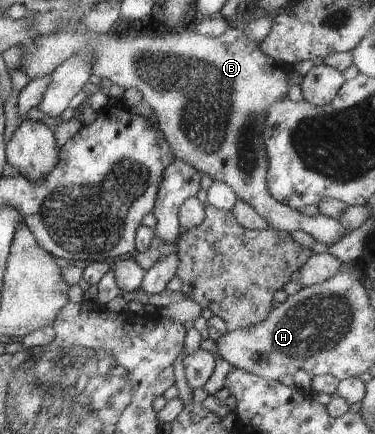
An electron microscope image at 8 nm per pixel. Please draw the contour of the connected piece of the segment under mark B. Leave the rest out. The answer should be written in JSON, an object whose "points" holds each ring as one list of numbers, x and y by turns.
{"points":[[190,24,164,36,143,34,129,36,125,32,115,34,112,31,103,34,61,32,61,34,39,35,23,46,21,68,29,76,29,80,51,76,57,67,83,48,89,48,95,54,90,74,107,78,113,85,125,90,136,88,141,92,143,101,149,104,154,112,157,127,164,133,165,140,172,145,175,159,193,165,193,168,198,169,202,175,207,174,213,181,227,184,239,200,252,205,268,221,269,227,277,228,279,232,303,230,313,236,316,242,326,244,328,247,350,232,339,219,321,213,312,217,305,216,301,211,289,208,288,204,281,204,269,192,267,182,269,156,265,152,264,140,269,106,277,100,287,99,289,88,295,83,301,84,303,75,297,72,294,66,289,68,288,65,273,60,260,48,259,43,249,40,241,29,228,26,228,29,217,37,201,35,192,30]]}

